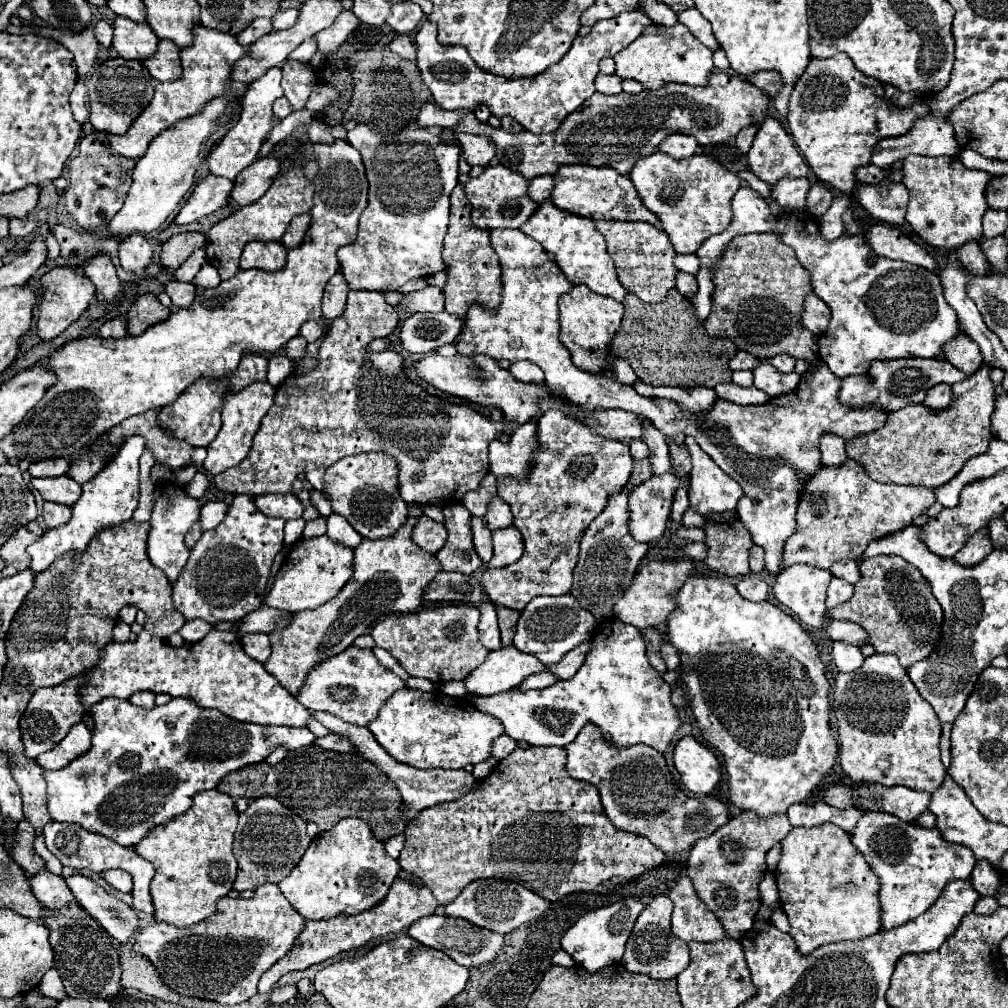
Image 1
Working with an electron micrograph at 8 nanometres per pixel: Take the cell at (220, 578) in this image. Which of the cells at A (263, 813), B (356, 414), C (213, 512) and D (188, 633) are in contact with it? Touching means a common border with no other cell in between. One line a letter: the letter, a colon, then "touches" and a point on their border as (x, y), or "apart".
A: apart
B: touches (244, 494)
C: touches (220, 522)
D: touches (201, 619)

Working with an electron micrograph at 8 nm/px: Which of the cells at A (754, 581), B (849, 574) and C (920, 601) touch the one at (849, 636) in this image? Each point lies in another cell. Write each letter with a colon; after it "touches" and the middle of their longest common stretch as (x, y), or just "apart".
A: apart
B: apart
C: touches (851, 622)

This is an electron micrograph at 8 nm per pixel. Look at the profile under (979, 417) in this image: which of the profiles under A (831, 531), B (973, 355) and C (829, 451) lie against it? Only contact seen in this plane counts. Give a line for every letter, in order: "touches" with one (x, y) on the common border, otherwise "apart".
A: touches (886, 483)
B: touches (976, 370)
C: touches (845, 449)

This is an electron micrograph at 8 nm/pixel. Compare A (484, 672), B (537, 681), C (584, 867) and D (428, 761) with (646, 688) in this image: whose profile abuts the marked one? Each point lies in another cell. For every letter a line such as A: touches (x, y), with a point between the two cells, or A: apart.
A: touches (492, 694)
B: touches (536, 688)
C: touches (546, 745)
D: touches (486, 712)

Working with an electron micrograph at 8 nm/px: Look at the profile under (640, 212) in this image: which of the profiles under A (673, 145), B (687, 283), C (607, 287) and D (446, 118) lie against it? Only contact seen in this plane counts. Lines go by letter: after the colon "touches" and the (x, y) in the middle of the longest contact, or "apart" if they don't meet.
A: apart
B: apart
C: touches (571, 212)
D: touches (591, 166)

